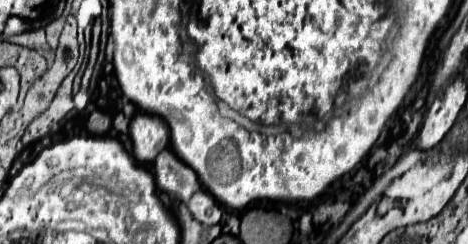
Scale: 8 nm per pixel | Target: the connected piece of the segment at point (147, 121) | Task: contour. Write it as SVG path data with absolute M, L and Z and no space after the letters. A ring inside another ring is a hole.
M139 113L131 120L133 155L141 163L153 161L165 147L169 147L169 127L157 115Z

